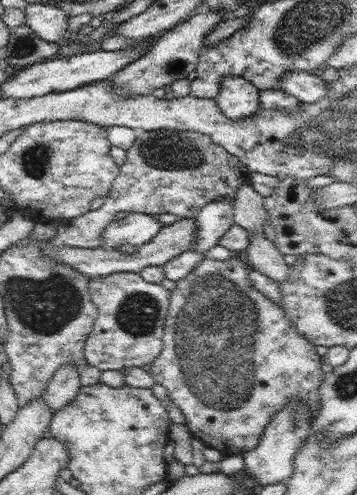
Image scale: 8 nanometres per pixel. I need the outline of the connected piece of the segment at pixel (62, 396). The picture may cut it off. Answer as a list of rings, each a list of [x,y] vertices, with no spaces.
[[[65,363],[53,375],[51,382],[45,387],[42,397],[45,399],[47,407],[56,412],[75,399],[81,386],[80,369],[77,369],[75,365]]]

